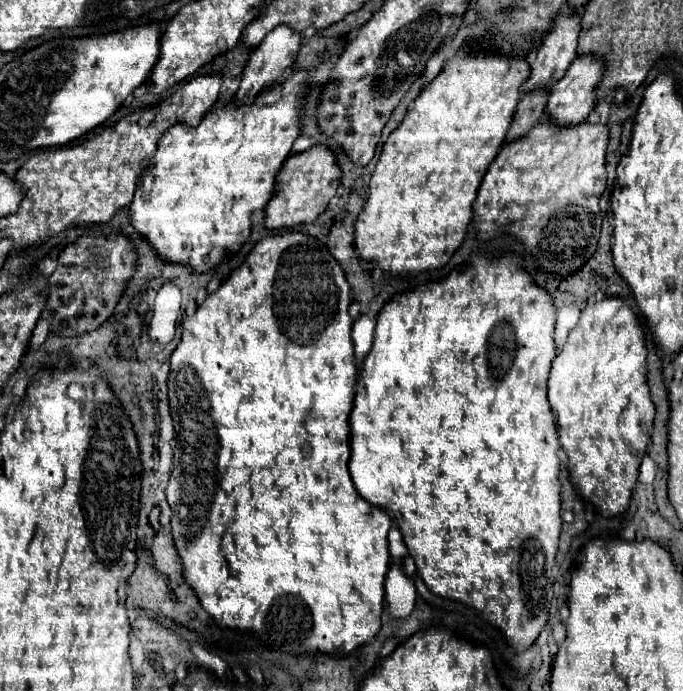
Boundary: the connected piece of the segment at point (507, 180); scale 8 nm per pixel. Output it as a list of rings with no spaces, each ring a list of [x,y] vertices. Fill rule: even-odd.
[[[550,120],[538,122],[530,134],[502,146],[490,164],[478,198],[474,200],[474,226],[480,240],[492,240],[498,234],[512,234],[534,254],[540,270],[568,276],[576,272],[596,250],[602,212],[598,200],[606,190],[606,148],[610,128],[602,122],[580,122],[576,126],[556,126]]]

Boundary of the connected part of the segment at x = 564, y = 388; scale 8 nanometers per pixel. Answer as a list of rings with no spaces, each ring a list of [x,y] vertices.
[[[606,296],[602,302],[590,302],[582,308],[580,312],[580,320],[578,324],[570,330],[566,344],[560,348],[558,356],[552,362],[552,372],[550,372],[550,380],[548,380],[548,402],[550,408],[554,412],[556,424],[558,424],[558,436],[560,436],[560,444],[568,454],[568,472],[570,472],[570,480],[574,482],[576,490],[588,500],[592,502],[604,516],[616,516],[620,512],[624,512],[628,508],[630,502],[630,494],[636,486],[638,480],[638,468],[642,462],[642,454],[646,452],[646,444],[648,438],[652,436],[652,422],[654,422],[654,404],[650,400],[650,388],[648,388],[648,378],[646,378],[646,340],[644,340],[644,330],[640,326],[638,316],[634,314],[634,310],[630,308],[630,304],[626,300],[622,300],[620,296]]]

